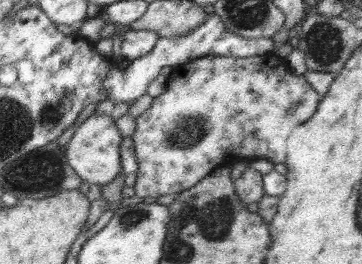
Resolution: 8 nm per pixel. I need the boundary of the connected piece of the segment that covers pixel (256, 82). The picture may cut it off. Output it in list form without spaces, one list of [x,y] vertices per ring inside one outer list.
[[[272,50],[252,57],[209,55],[171,68],[166,91],[135,119],[137,126],[130,137],[138,161],[133,188],[142,198],[184,191],[222,165],[257,159],[285,164],[287,138],[298,124],[312,117],[323,98],[304,75],[290,71],[286,61]]]

